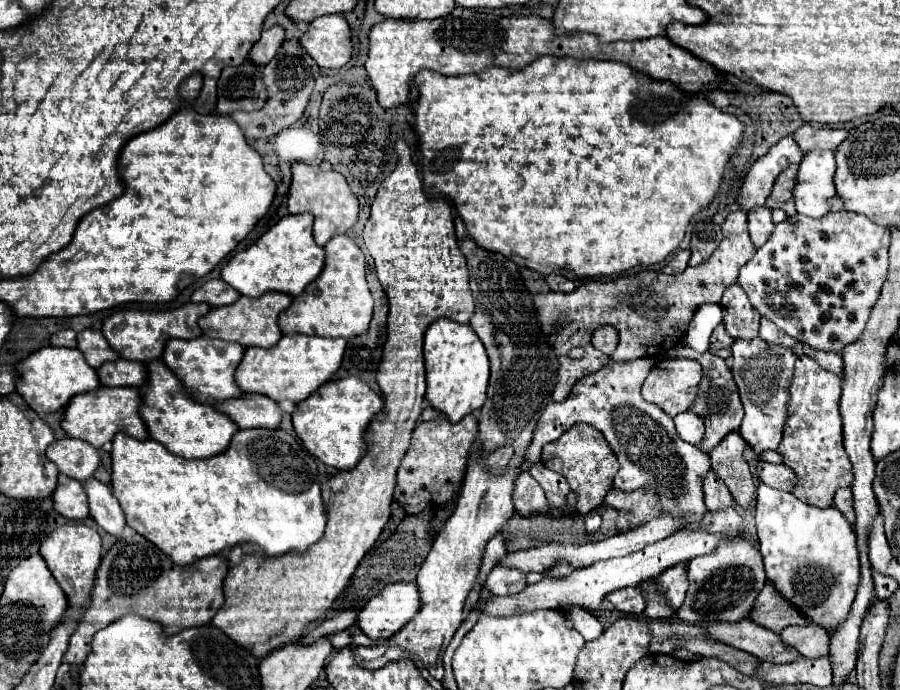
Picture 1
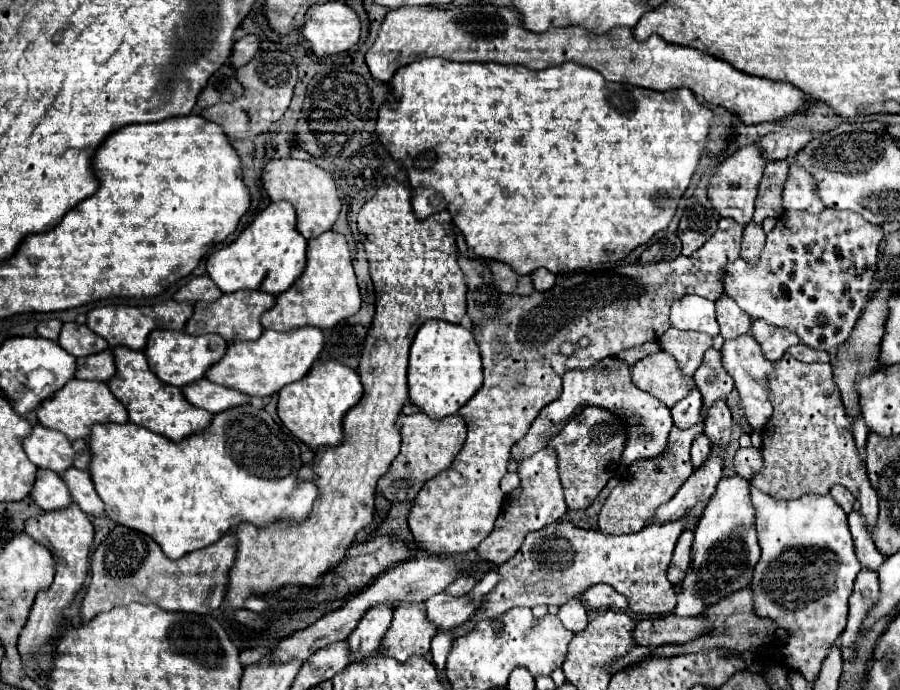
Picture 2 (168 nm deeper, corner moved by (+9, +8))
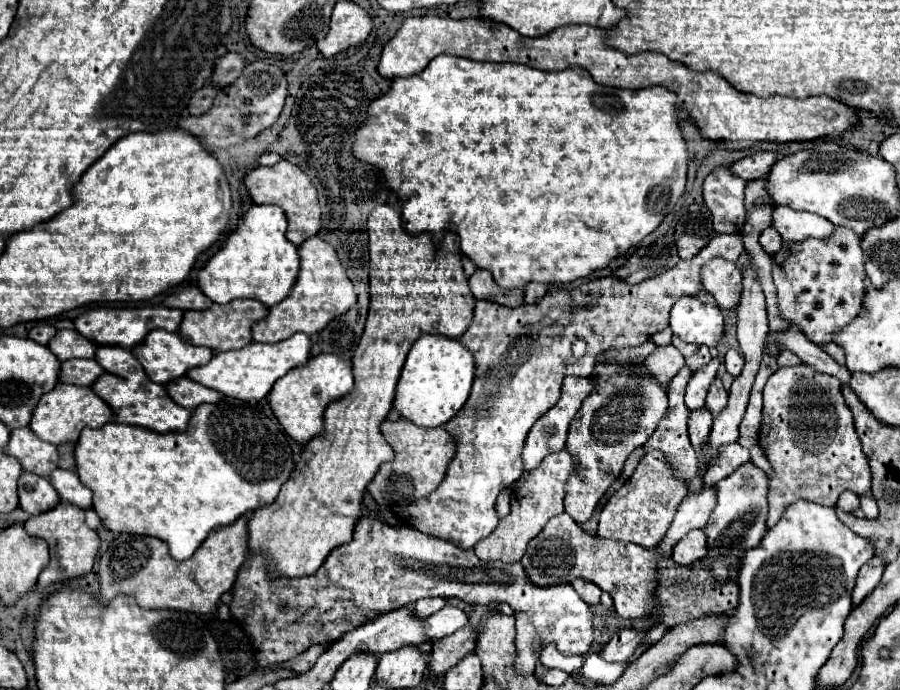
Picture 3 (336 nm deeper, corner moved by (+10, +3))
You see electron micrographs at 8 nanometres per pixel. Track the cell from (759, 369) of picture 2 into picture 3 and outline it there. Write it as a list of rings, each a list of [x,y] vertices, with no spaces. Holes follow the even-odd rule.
[[[728,349],[726,359],[724,359],[724,365],[726,365],[726,371],[728,371],[730,375],[738,377],[740,371],[742,371],[742,365],[744,365],[744,357],[742,357],[736,349]]]

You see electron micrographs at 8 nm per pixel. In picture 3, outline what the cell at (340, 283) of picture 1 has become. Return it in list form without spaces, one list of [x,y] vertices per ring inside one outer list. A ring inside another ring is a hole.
[[[310,237],[298,247],[298,255],[300,255],[300,273],[296,285],[292,287],[290,295],[284,301],[272,305],[268,309],[268,315],[252,325],[252,341],[278,343],[294,333],[306,333],[306,335],[318,333],[332,319],[344,315],[356,303],[354,285],[346,277],[346,271],[340,265],[338,255],[330,243],[322,241],[320,237]]]

